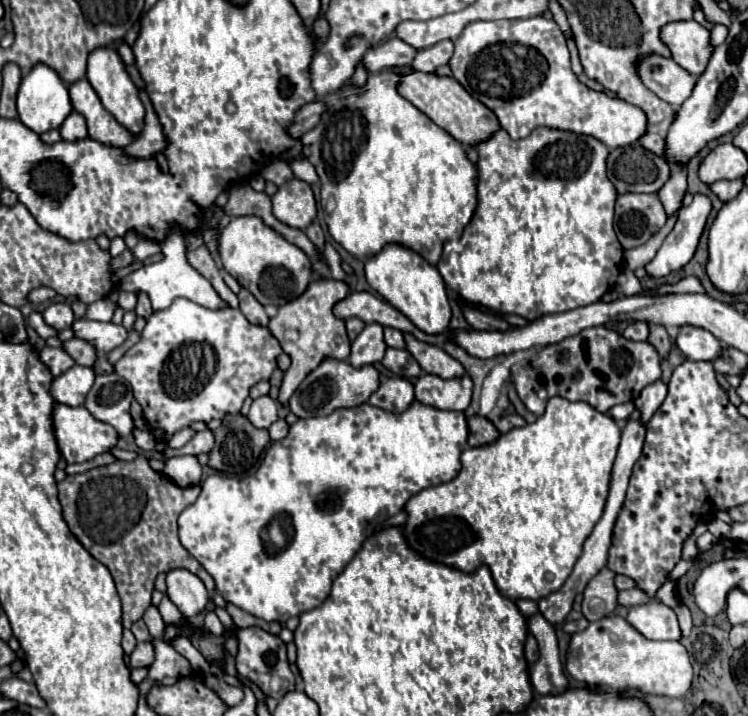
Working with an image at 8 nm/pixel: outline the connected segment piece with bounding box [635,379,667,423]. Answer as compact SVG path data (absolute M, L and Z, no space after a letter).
M657 379L653 385L647 385L641 391L641 395L635 399L635 405L641 411L643 423L647 423L651 419L651 415L661 407L665 397L667 397L667 383L663 383L661 379Z

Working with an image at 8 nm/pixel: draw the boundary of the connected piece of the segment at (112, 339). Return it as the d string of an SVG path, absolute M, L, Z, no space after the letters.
M79 319L73 323L75 335L89 341L99 353L109 353L115 347L119 347L127 339L127 329L123 325L115 323L101 323L101 321L89 321Z

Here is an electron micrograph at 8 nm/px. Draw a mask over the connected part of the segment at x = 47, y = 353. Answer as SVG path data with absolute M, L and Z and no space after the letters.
M43 347L41 361L51 369L53 375L61 375L75 365L73 357L63 347Z

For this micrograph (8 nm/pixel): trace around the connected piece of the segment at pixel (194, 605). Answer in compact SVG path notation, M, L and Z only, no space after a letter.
M173 569L167 573L167 595L185 617L205 611L209 601L203 581L187 569Z

